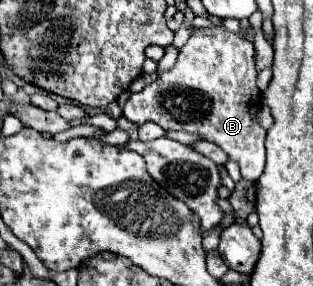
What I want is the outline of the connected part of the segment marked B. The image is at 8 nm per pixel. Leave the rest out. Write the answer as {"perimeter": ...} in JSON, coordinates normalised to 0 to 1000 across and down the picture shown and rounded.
{"perimeter":[[[716,87],[626,101],[588,171],[569,185],[562,227],[518,255],[447,325],[422,325],[390,402],[428,437],[466,423],[505,430],[518,451],[633,465],[709,514],[735,556],[767,570],[786,633],[824,633],[843,598],[843,479],[850,451],[824,430],[824,374],[837,360],[818,304],[812,164],[780,122],[728,108]]]}

